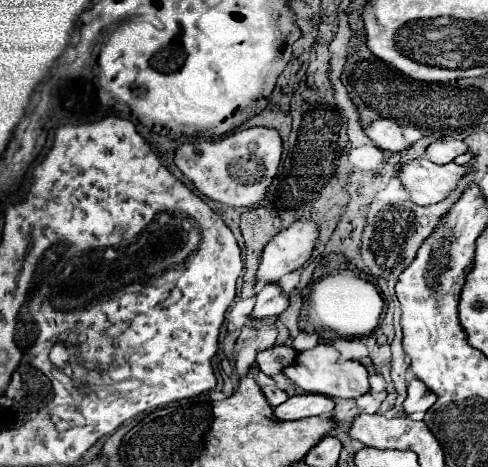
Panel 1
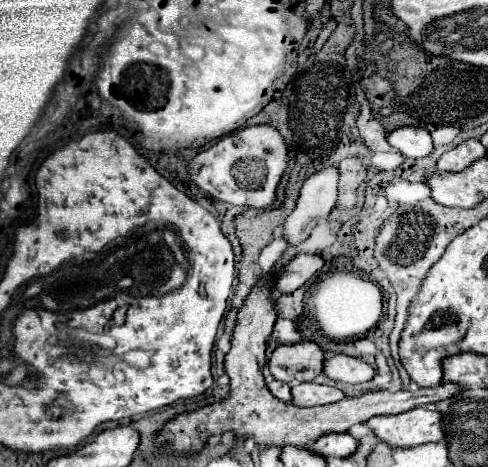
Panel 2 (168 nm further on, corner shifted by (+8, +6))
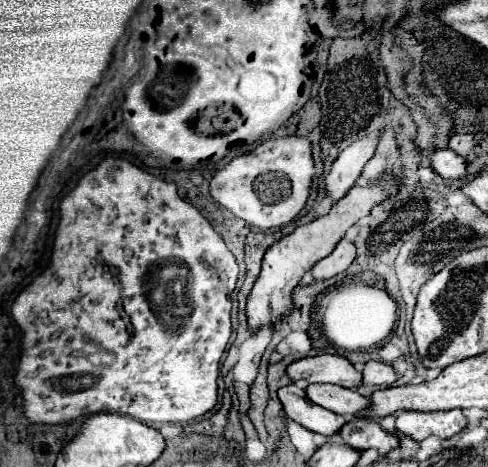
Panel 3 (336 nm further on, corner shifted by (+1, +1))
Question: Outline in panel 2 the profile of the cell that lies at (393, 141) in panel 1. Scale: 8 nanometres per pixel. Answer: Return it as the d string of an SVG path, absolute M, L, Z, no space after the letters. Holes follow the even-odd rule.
M400 126L386 134L386 140L406 158L422 158L432 152L432 138L424 128Z

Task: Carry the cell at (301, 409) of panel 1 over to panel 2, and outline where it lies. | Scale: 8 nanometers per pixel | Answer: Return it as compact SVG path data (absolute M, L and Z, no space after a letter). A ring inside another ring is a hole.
M304 382L292 386L292 406L306 408L306 406L320 406L320 404L332 404L342 400L344 394L342 390L334 386L324 386L324 384L314 384L314 382Z

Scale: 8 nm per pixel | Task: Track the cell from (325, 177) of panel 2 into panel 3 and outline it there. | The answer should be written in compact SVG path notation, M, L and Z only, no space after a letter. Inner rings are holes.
M383 131L377 133L369 133L365 137L359 137L355 143L351 143L333 163L331 173L325 179L325 187L327 187L327 195L333 201L339 201L343 195L347 195L347 191L355 185L355 181L359 179L365 163L373 157L379 137Z

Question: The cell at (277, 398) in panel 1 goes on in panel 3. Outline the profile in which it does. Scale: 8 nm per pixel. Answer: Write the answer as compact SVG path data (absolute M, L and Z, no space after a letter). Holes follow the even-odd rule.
M295 383L279 389L279 401L283 405L283 413L291 421L325 437L337 435L345 425L345 417L311 403L305 395L305 389L297 387Z

